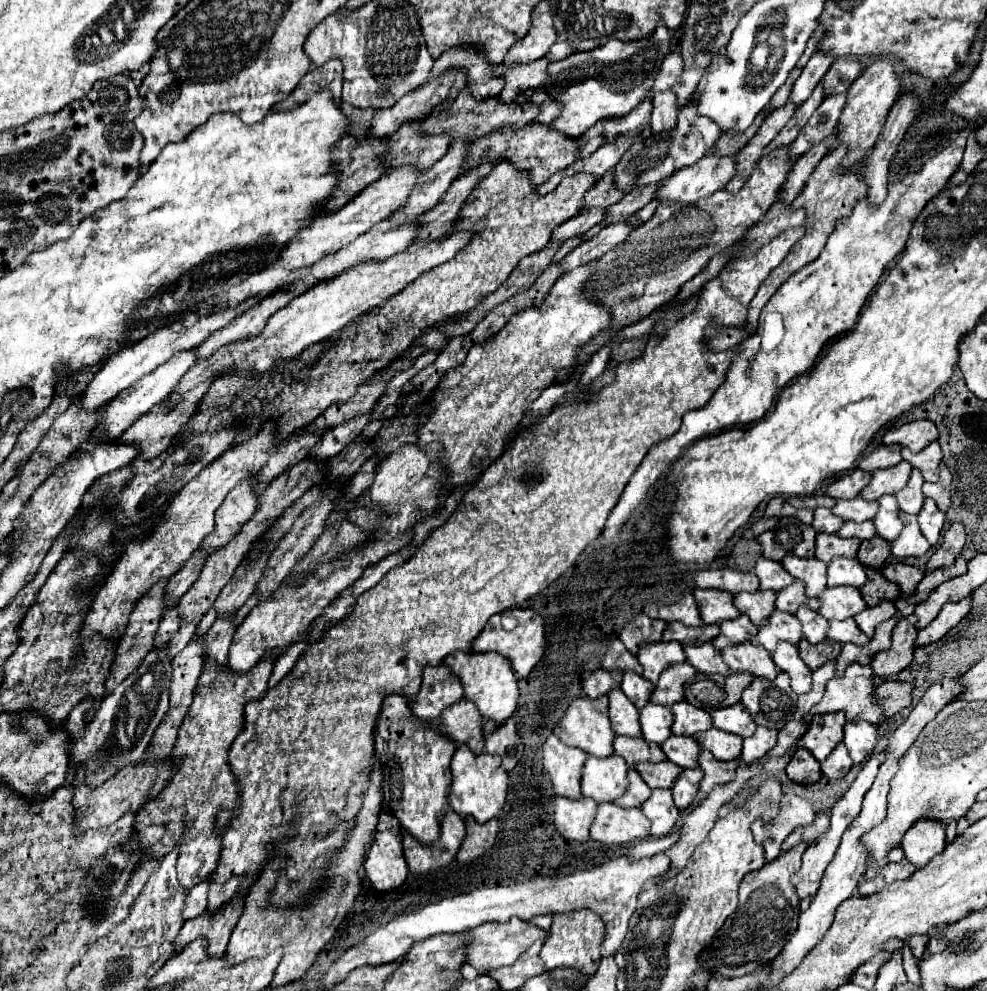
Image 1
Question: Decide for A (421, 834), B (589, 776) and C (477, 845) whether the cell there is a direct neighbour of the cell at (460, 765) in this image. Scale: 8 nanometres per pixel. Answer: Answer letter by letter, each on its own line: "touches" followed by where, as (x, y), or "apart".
A: touches (451, 779)
B: apart
C: touches (476, 821)

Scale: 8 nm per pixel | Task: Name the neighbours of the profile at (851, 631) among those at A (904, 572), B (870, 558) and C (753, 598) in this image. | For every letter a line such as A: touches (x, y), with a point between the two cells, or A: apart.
A: apart
B: apart
C: apart

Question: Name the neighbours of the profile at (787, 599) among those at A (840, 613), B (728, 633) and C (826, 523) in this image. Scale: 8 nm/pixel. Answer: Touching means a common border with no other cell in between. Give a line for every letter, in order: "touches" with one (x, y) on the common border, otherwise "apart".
A: touches (819, 603)
B: apart
C: apart

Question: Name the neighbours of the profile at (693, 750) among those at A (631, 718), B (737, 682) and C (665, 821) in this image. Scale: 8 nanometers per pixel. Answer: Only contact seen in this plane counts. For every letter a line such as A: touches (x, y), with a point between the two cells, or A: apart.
A: apart
B: apart
C: apart

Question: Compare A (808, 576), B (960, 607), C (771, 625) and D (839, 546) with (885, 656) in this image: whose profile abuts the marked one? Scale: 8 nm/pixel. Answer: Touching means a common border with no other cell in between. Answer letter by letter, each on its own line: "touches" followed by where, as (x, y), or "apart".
A: apart
B: touches (915, 638)
C: apart
D: apart

